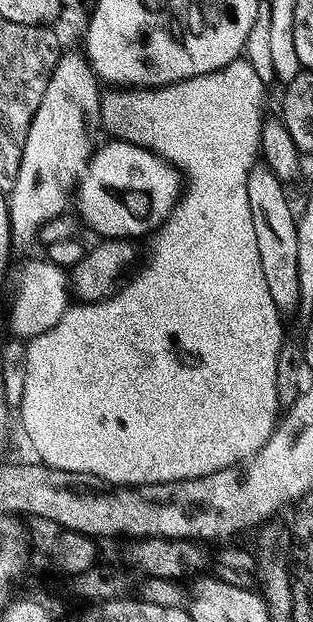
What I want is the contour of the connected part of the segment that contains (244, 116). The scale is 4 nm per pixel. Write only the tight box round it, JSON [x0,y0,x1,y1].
[17,57,285,487]

